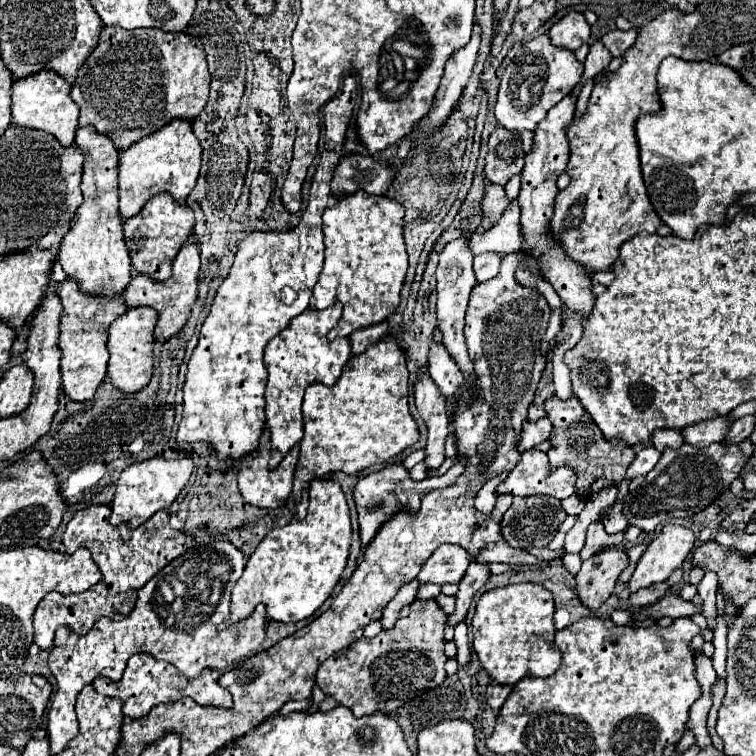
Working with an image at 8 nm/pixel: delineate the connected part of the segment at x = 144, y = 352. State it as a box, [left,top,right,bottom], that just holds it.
[108,308,158,392]

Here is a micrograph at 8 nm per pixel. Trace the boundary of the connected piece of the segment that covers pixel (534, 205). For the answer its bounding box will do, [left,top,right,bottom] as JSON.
[520,96,594,320]

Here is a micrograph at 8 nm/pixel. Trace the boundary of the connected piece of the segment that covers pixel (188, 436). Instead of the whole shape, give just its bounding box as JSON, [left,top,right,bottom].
[178,78,356,462]

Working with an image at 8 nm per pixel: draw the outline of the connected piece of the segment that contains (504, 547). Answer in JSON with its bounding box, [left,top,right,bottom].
[470,540,548,566]

